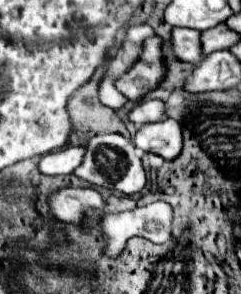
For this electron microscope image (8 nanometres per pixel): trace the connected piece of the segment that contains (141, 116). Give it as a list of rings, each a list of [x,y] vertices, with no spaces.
[[[142,99],[140,103],[134,105],[134,109],[128,113],[128,119],[134,125],[142,125],[142,123],[154,123],[160,121],[164,115],[164,103],[156,101],[156,99]]]

